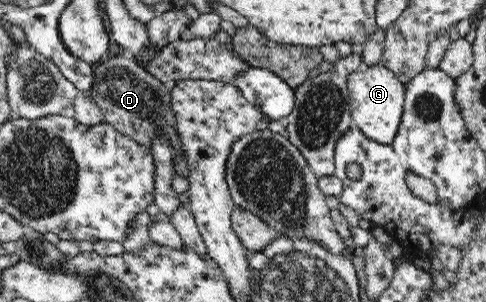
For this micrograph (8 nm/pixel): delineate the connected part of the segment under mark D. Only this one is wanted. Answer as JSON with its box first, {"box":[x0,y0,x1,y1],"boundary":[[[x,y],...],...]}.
{"box":[86,56,189,179],"boundary":[[[132,56],[129,59],[114,57],[104,63],[98,61],[97,65],[92,65],[92,74],[94,74],[94,85],[86,94],[100,106],[104,112],[105,121],[134,142],[149,148],[153,145],[152,137],[156,133],[165,133],[165,137],[169,137],[172,147],[178,154],[174,161],[176,176],[188,179],[189,167],[185,159],[183,142],[176,130],[172,98],[164,84],[156,81],[144,67],[138,66],[138,62]]]}

